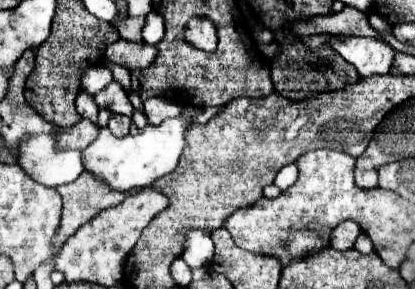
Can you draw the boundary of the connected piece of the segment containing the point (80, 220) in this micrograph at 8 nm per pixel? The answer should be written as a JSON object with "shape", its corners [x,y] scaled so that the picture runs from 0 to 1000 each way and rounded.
{"shape":[[[200,595],[181,630],[152,637],[137,651],[152,685],[152,747],[142,796],[128,824],[128,886],[142,872],[152,837],[186,803],[200,775],[229,754],[253,720],[287,706],[316,664],[272,664],[248,630],[239,630],[224,602]]]}

